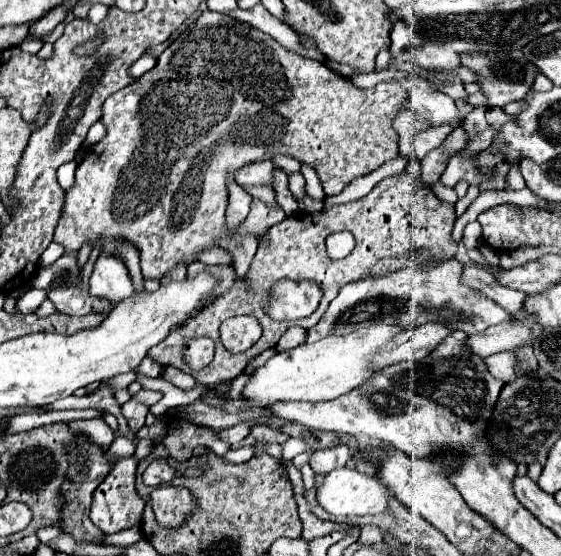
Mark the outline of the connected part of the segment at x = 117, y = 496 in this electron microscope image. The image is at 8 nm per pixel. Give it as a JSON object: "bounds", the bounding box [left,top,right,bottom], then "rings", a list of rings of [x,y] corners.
{"bounds":[89,457,145,533],"rings":[[[133,457],[121,459],[115,463],[111,473],[105,477],[105,481],[95,489],[89,517],[91,517],[91,523],[99,527],[103,533],[119,533],[123,529],[129,529],[141,523],[145,501],[135,491],[135,469],[137,469],[137,461]]]}

